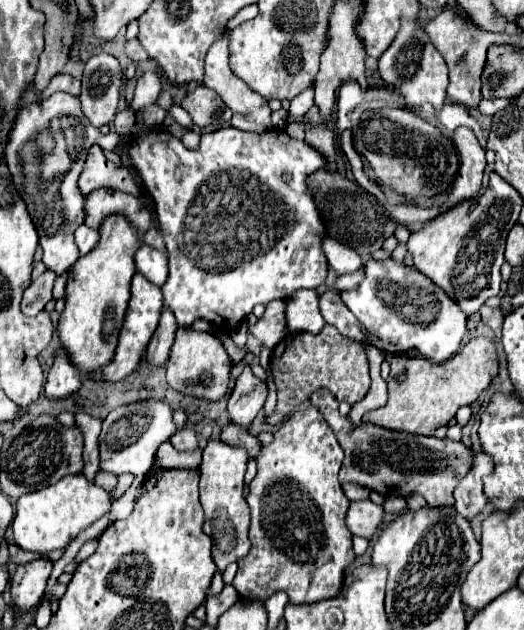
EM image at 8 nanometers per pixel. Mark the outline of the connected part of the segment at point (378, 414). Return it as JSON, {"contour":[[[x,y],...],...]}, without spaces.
{"contour":[[[484,336],[472,338],[462,352],[444,364],[430,364],[424,358],[408,358],[404,354],[386,356],[392,370],[388,376],[388,402],[382,408],[370,410],[362,416],[362,422],[372,422],[390,430],[432,436],[436,428],[446,426],[460,406],[476,402],[482,390],[498,376],[496,344]]]}

